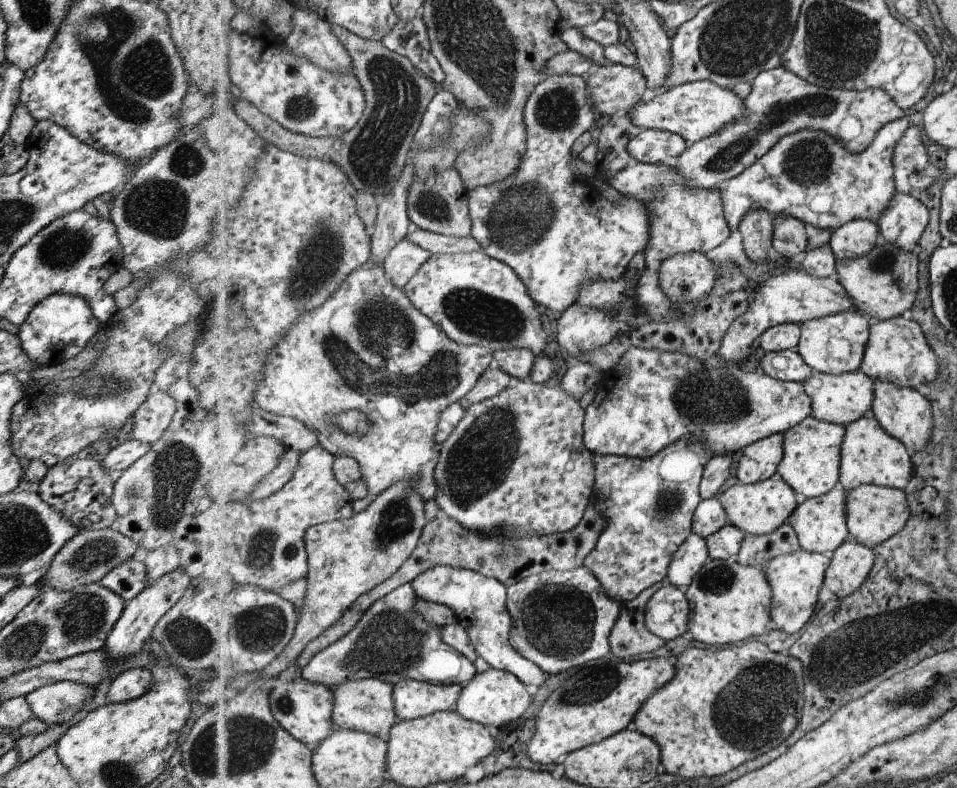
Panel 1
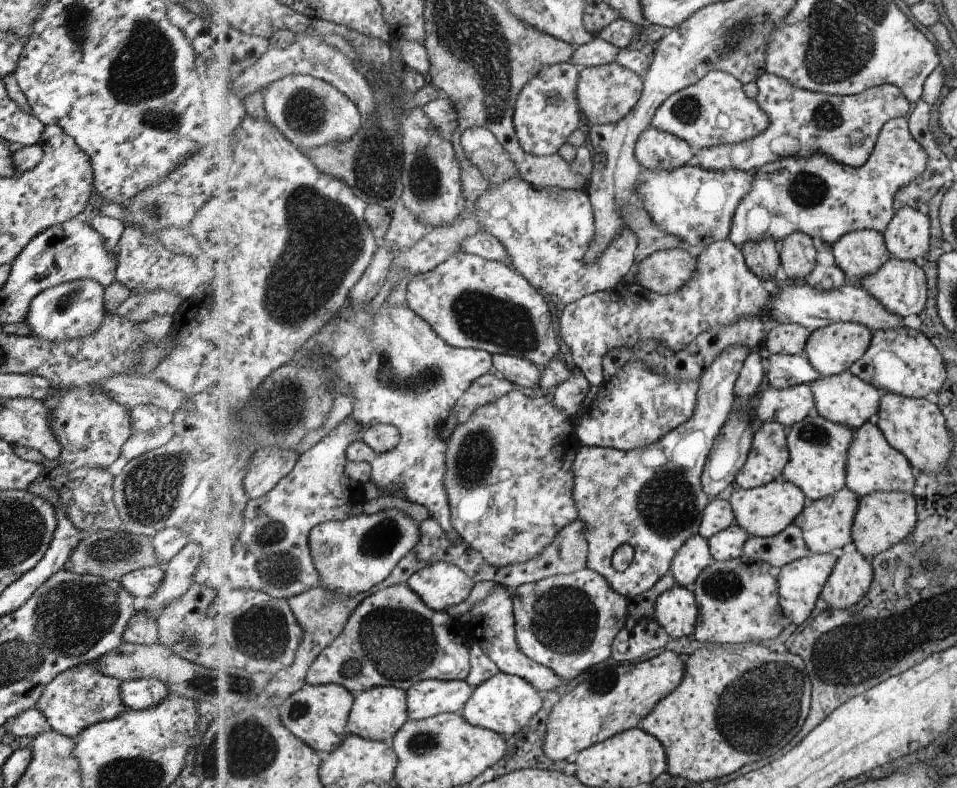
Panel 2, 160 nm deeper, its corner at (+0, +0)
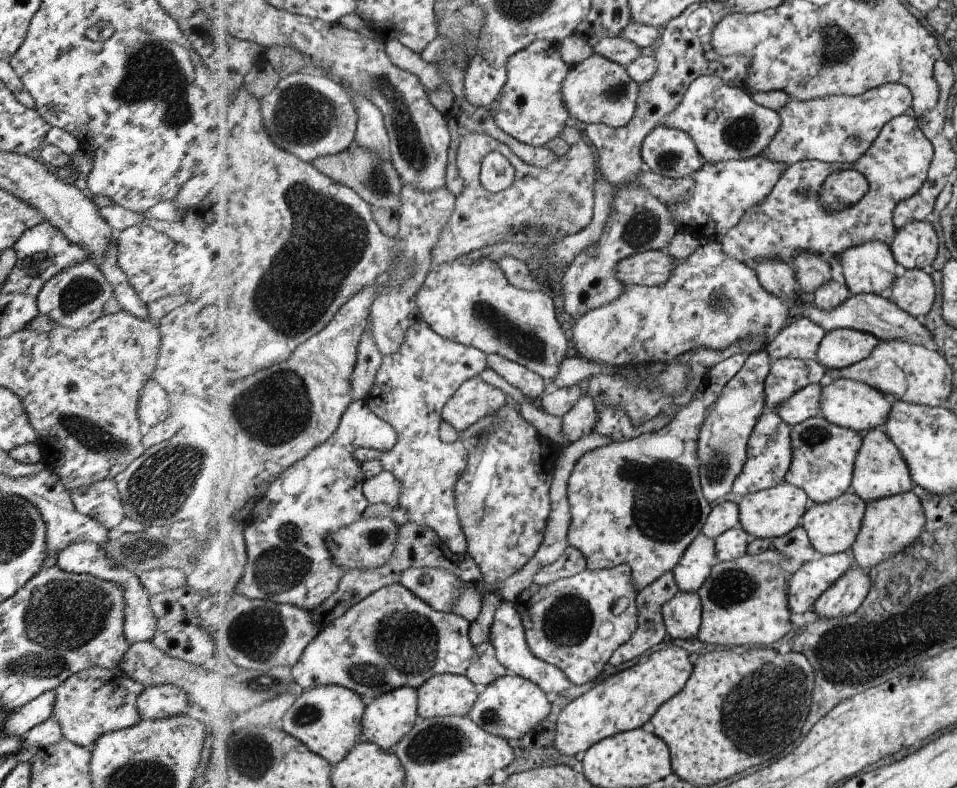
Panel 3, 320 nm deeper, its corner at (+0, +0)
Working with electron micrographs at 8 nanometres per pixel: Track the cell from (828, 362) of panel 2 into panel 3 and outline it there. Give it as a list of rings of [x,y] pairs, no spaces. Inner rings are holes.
[[[855,329],[829,331],[821,341],[817,360],[836,373],[866,359],[881,343],[872,334]]]

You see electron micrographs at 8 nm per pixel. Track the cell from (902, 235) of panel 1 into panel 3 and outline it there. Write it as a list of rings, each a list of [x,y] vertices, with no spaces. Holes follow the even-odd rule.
[[[915,221],[896,232],[890,247],[901,271],[922,269],[937,260],[939,238],[927,221]]]

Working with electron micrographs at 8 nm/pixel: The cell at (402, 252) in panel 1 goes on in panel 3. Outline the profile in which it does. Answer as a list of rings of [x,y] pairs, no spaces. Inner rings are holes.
[[[473,132],[461,140],[458,148],[458,166],[465,192],[458,196],[453,214],[447,226],[441,230],[437,246],[433,246],[433,266],[438,267],[440,264],[455,261],[470,252],[493,244],[508,242],[516,238],[517,232],[531,225],[541,225],[540,231],[549,239],[556,239],[553,237],[556,234],[563,238],[565,235],[577,234],[591,224],[599,167],[595,150],[585,139],[570,145],[567,154],[559,156],[557,161],[546,168],[529,166],[517,155],[513,156],[516,168],[514,183],[507,190],[498,193],[489,192],[480,180],[482,162],[491,152],[501,152],[505,156],[513,156],[514,153],[512,148],[488,134]]]

